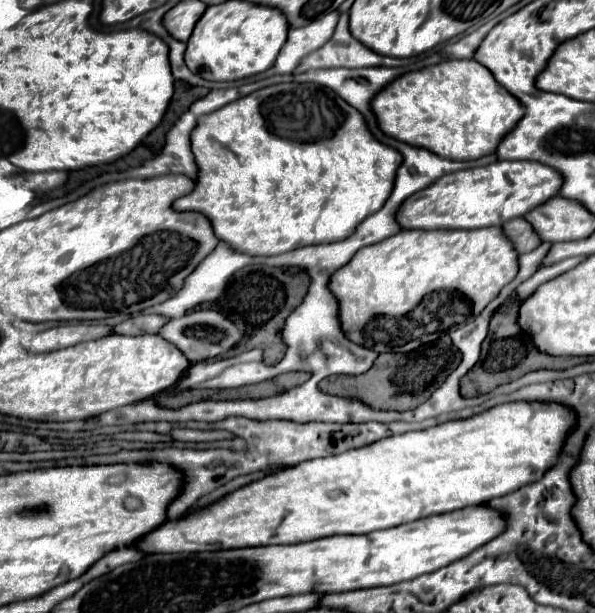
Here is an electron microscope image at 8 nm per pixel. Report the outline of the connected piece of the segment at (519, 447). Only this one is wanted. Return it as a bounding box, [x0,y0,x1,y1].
[136,401,572,553]

